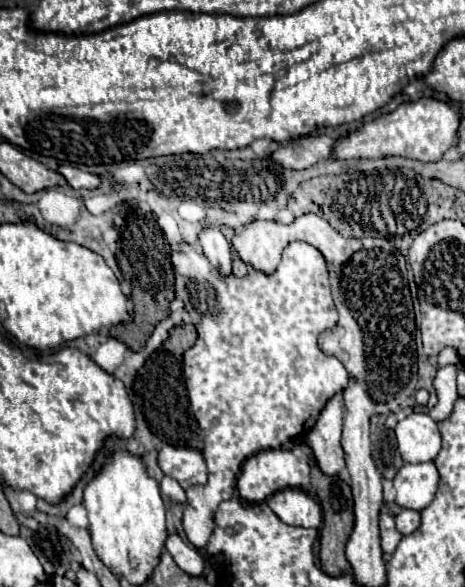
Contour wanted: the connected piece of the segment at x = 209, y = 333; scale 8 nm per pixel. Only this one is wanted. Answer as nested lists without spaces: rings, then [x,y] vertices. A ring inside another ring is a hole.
[[[177,242],[177,244],[171,244],[171,264],[173,264],[173,272],[175,272],[175,298],[183,300],[185,302],[185,310],[191,314],[193,318],[193,324],[197,328],[197,342],[185,350],[183,354],[183,376],[185,376],[185,384],[187,384],[187,394],[189,394],[189,402],[191,402],[191,410],[201,426],[201,432],[203,432],[203,456],[205,456],[205,462],[207,462],[207,468],[209,468],[209,478],[207,478],[207,484],[203,486],[191,486],[187,490],[187,508],[183,512],[183,528],[185,528],[185,534],[189,538],[189,542],[197,548],[203,548],[213,530],[215,530],[215,512],[217,512],[217,506],[223,502],[223,500],[231,500],[235,494],[237,494],[237,488],[235,488],[235,482],[241,474],[241,466],[243,462],[257,454],[257,452],[263,452],[263,450],[277,450],[281,448],[287,440],[293,440],[301,434],[307,434],[313,424],[317,422],[319,418],[319,412],[323,410],[323,406],[327,404],[327,400],[335,394],[335,392],[341,392],[345,388],[345,384],[349,382],[347,378],[347,370],[345,366],[335,358],[335,356],[327,356],[319,350],[317,346],[317,338],[321,336],[321,332],[325,330],[331,330],[335,328],[337,324],[337,310],[335,310],[335,304],[333,304],[333,298],[331,298],[331,284],[329,284],[329,272],[327,272],[327,262],[325,262],[325,256],[315,248],[311,246],[309,242],[291,242],[285,250],[283,250],[283,258],[277,266],[275,272],[271,274],[265,274],[265,272],[259,272],[259,270],[249,270],[247,276],[243,278],[237,278],[237,276],[223,276],[209,260],[207,256],[197,250],[195,246],[187,244],[187,242]]]

